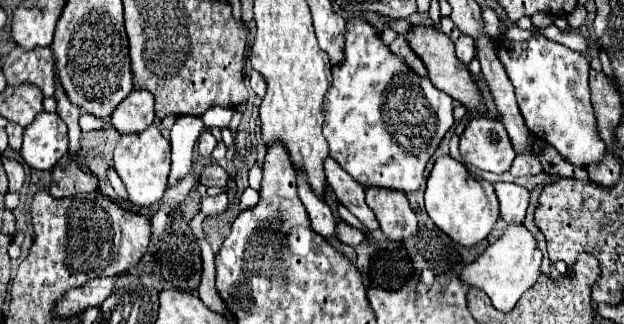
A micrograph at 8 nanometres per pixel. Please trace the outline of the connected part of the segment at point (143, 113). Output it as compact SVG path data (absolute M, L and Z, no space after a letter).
M131 91L125 103L111 115L111 123L119 133L139 133L153 123L153 95L149 91Z

